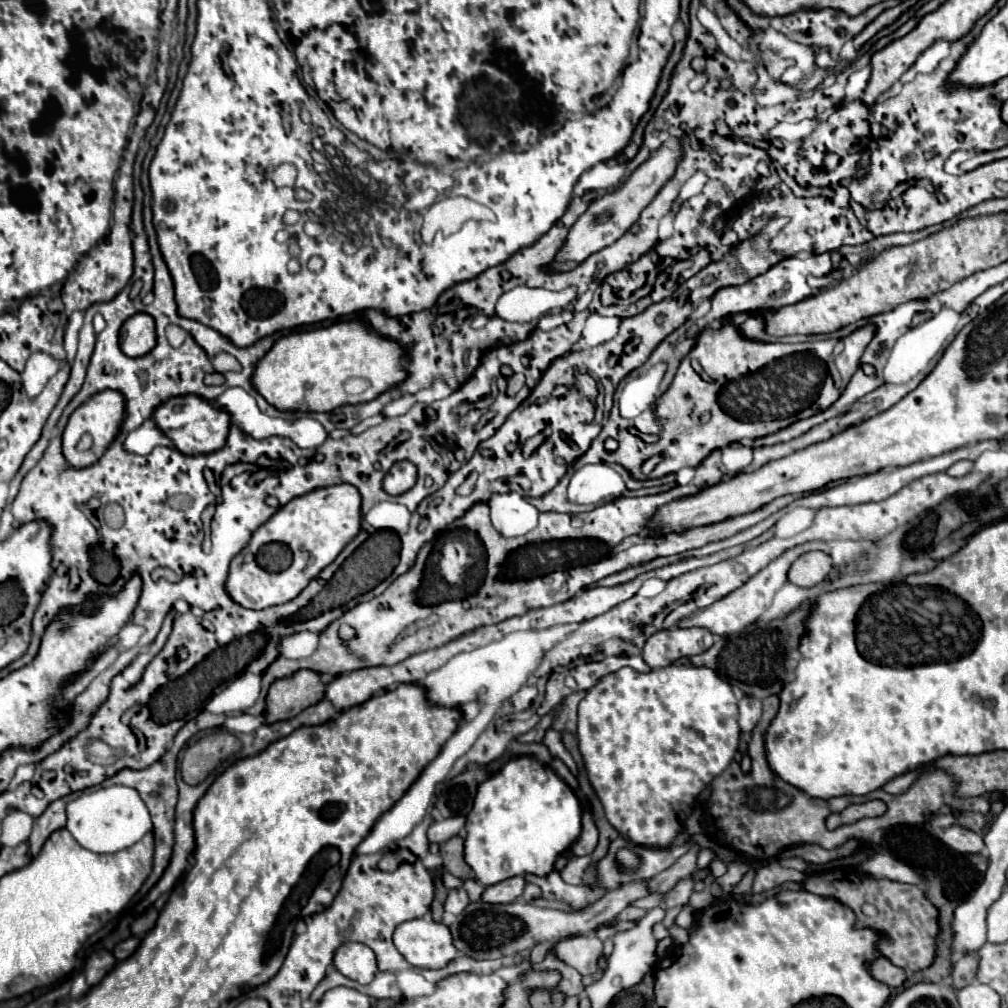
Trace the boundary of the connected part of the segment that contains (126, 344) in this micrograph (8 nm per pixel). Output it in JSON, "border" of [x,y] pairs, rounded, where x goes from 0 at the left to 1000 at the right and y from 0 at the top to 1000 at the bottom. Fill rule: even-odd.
{"border":[[[148,311],[128,314],[120,324],[120,348],[128,354],[146,352],[156,340],[154,316]]]}

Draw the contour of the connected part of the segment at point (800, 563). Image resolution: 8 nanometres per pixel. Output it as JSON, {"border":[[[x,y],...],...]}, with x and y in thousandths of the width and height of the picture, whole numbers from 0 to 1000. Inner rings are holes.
{"border":[[[805,547],[805,549],[795,551],[785,561],[785,564],[781,568],[781,574],[791,582],[805,584],[805,582],[813,580],[822,570],[824,564],[826,564],[826,559],[824,559],[824,553],[820,549]]]}

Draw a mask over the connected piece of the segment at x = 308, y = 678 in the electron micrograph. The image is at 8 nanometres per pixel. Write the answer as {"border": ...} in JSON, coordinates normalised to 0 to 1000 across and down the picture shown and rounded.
{"border":[[[299,664],[285,674],[275,674],[263,693],[263,717],[285,715],[297,705],[318,695],[322,680],[316,676],[316,668]]]}

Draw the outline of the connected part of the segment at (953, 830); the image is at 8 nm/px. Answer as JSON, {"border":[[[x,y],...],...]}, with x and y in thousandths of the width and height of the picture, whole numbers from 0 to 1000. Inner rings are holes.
{"border":[[[943,818],[937,823],[934,834],[942,842],[953,847],[962,848],[973,846],[977,842],[975,830],[971,826],[959,824],[951,818]]]}

